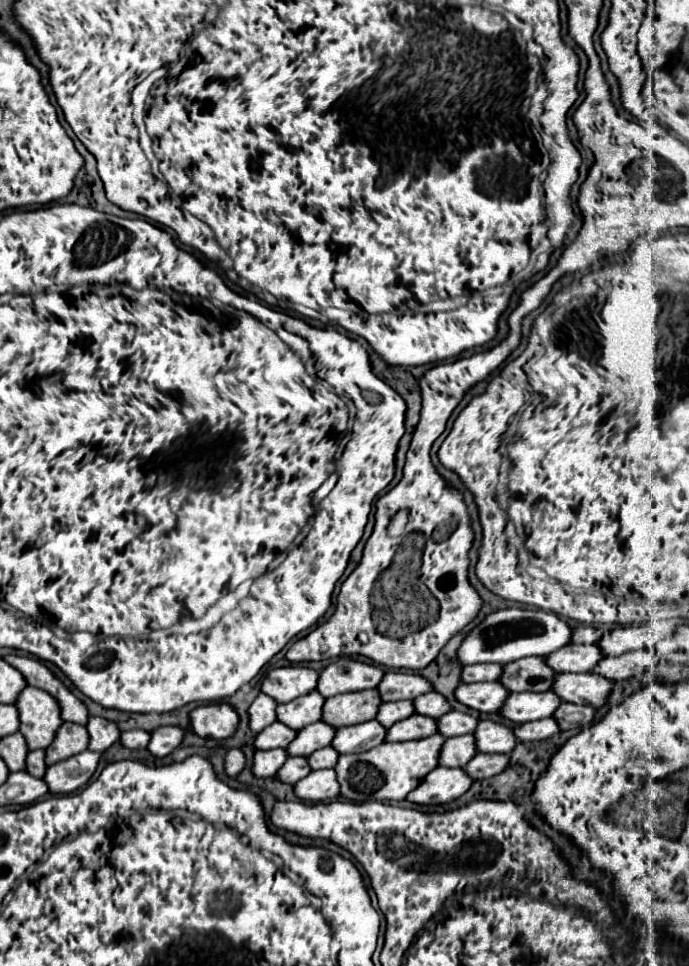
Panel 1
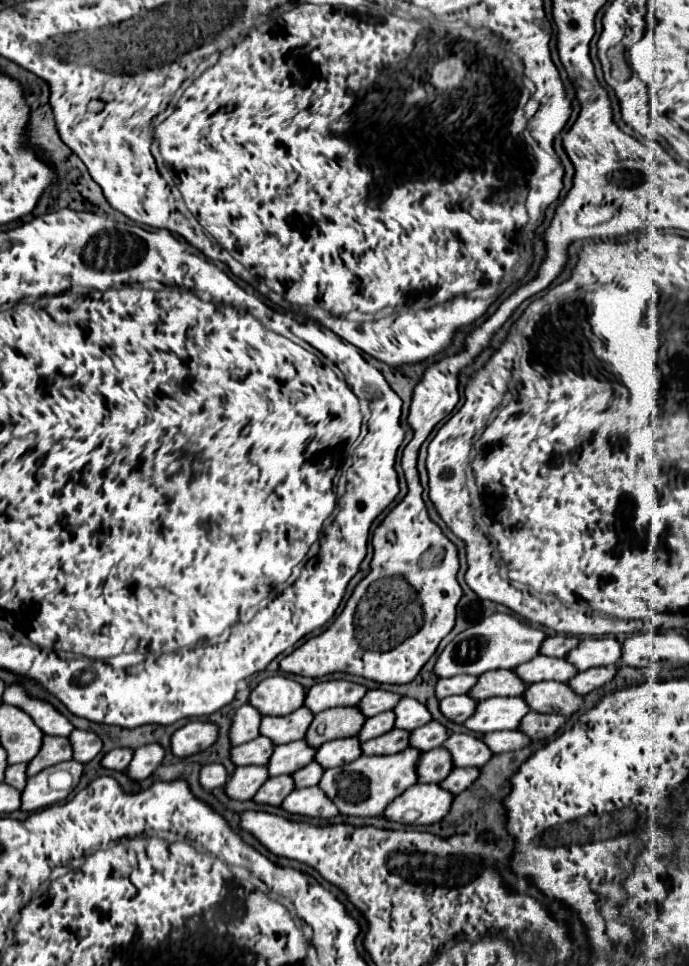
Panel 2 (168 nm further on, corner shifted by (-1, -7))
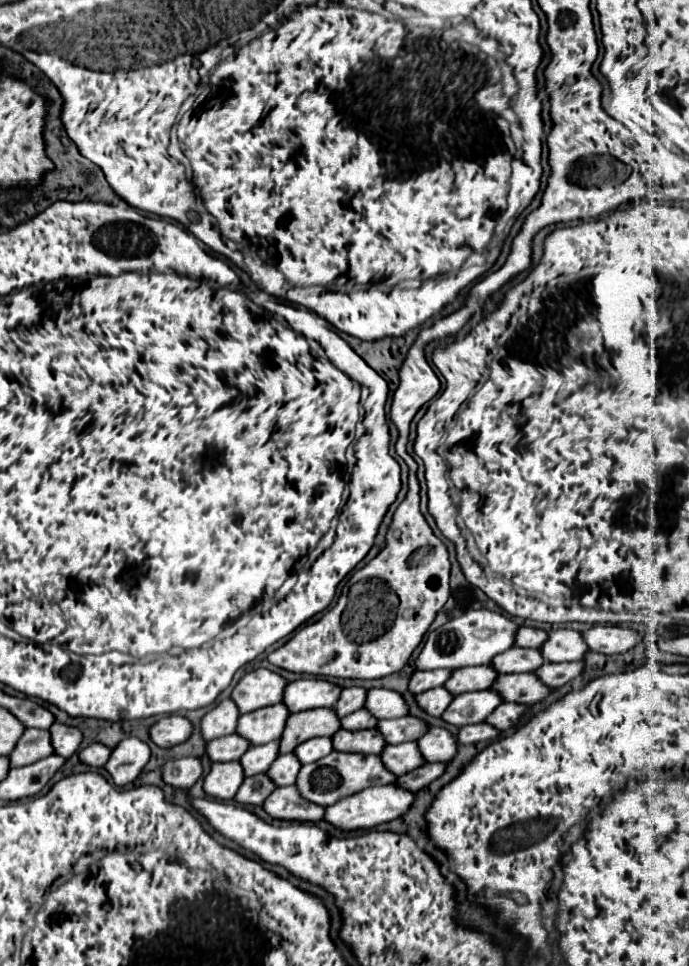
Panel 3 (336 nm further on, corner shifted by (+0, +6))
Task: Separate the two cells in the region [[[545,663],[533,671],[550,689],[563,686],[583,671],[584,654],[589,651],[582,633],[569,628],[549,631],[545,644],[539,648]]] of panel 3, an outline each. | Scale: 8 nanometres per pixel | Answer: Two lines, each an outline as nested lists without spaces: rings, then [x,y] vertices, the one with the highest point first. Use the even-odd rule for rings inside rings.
[[[569,628],[549,631],[545,644],[539,648],[545,662],[563,663],[582,661],[589,651],[587,643],[583,643],[582,633]]]
[[[583,661],[550,663],[545,662],[538,670],[533,671],[533,675],[537,675],[538,679],[550,689],[563,686],[575,679],[583,671]]]

